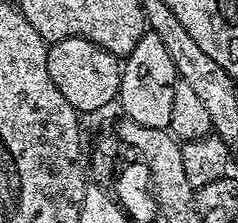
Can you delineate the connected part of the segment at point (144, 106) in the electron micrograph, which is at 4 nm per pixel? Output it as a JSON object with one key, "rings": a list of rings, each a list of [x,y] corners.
{"rings":[[[146,31],[139,43],[135,43],[135,51],[131,51],[129,56],[124,58],[121,66],[119,106],[121,105],[122,111],[125,112],[122,114],[143,127],[168,129],[178,80],[177,68],[167,47],[163,47],[159,35]]]}

